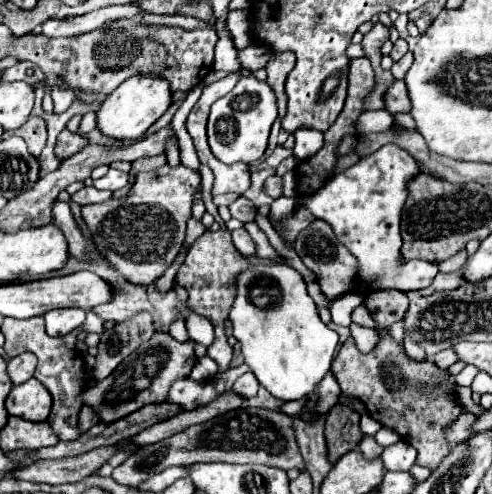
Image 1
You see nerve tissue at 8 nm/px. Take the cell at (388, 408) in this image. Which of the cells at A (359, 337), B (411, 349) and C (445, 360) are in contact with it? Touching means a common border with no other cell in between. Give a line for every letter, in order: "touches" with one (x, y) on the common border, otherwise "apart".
A: touches (370, 351)
B: touches (412, 359)
C: touches (436, 365)

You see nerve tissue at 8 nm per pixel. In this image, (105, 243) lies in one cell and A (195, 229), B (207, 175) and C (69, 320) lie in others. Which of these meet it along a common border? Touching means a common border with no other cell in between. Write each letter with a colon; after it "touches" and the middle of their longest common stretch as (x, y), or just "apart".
A: touches (185, 231)
B: touches (201, 176)
C: apart

